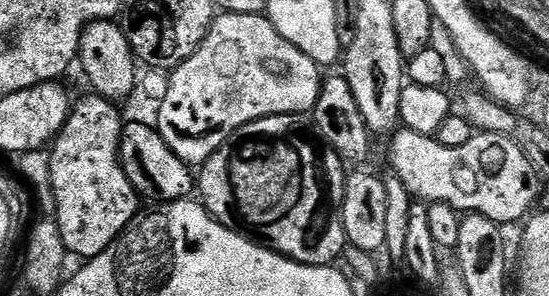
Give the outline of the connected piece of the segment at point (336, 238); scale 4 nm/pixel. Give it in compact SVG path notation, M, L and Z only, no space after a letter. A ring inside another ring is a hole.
M270 114L268 118L258 118L256 122L245 124L234 136L228 140L222 148L215 153L209 161L202 163L197 174L197 194L204 206L222 226L228 226L231 230L238 230L240 234L246 234L248 238L264 245L268 250L274 250L276 254L282 254L285 258L292 258L306 266L329 266L338 263L343 256L343 249L348 246L345 228L343 227L343 189L347 187L345 177L345 163L328 142L324 142L313 129L312 123L302 114Z

